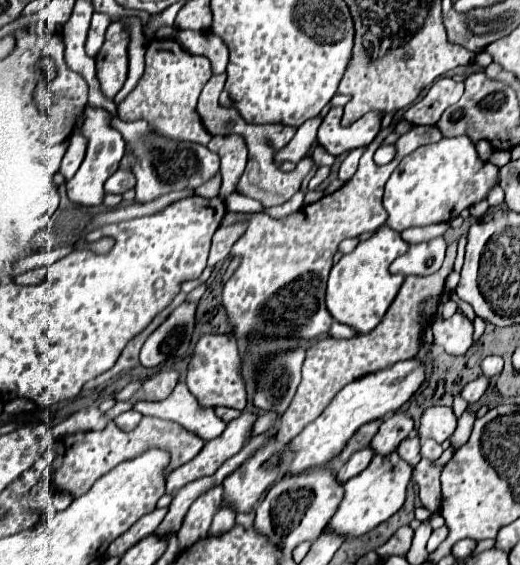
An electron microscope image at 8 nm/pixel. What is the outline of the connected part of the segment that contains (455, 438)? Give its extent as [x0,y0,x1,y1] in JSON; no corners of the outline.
[450,409,475,452]

